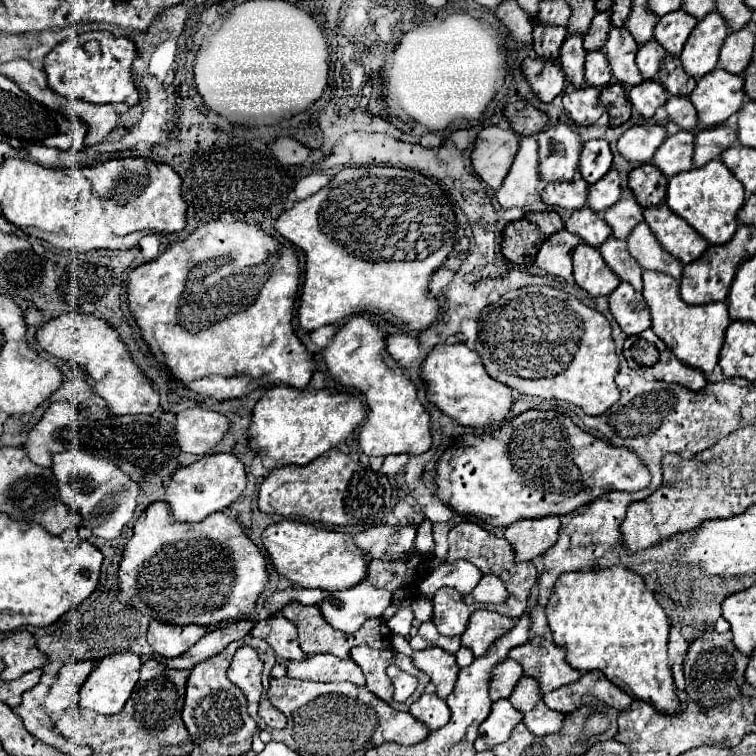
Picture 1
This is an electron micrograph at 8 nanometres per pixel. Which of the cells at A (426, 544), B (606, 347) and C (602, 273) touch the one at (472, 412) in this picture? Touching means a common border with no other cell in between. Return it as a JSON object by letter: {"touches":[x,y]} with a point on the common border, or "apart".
{"A":"apart","B":{"touches":[488,372]},"C":"apart"}

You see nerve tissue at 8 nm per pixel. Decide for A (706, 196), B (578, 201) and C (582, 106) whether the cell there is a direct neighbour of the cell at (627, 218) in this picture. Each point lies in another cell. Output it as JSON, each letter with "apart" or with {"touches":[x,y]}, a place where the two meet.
{"A":"apart","B":"apart","C":"apart"}

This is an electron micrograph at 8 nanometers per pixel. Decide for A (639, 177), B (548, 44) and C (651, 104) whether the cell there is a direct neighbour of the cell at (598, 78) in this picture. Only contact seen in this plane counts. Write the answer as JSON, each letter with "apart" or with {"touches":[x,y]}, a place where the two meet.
{"A":"apart","B":"apart","C":"apart"}

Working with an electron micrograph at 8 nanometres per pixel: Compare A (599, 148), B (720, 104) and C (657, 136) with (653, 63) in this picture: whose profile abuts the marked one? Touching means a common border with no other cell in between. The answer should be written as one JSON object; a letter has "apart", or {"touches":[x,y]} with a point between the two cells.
{"A":"apart","B":"apart","C":"apart"}

